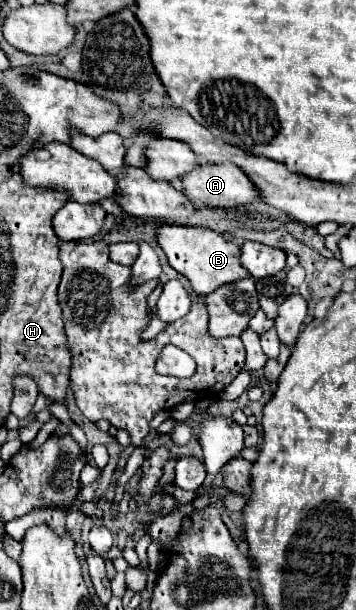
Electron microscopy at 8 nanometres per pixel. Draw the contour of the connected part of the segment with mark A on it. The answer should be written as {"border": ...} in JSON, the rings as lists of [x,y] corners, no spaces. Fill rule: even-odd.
{"border":[[[200,162],[192,172],[184,174],[182,180],[182,192],[186,194],[186,198],[190,202],[196,204],[204,204],[208,208],[238,208],[244,206],[252,200],[258,198],[258,192],[254,188],[254,184],[250,182],[250,178],[232,162],[222,162],[222,164],[208,164],[208,162]]]}

